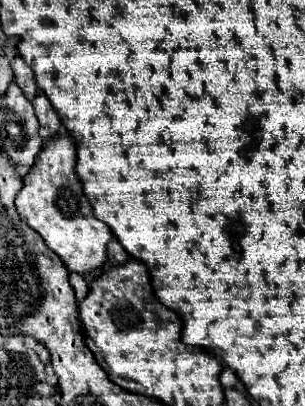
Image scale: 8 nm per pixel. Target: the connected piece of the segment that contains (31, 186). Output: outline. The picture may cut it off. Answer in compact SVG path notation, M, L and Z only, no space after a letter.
M58 134L52 140L44 142L40 154L36 156L36 162L32 164L32 168L24 176L24 186L16 196L16 210L18 210L20 218L44 238L46 246L64 262L64 266L70 272L86 274L86 272L100 268L104 264L106 244L112 238L112 232L104 222L94 218L90 202L88 202L86 194L82 192L80 178L76 176L76 144L70 134Z

